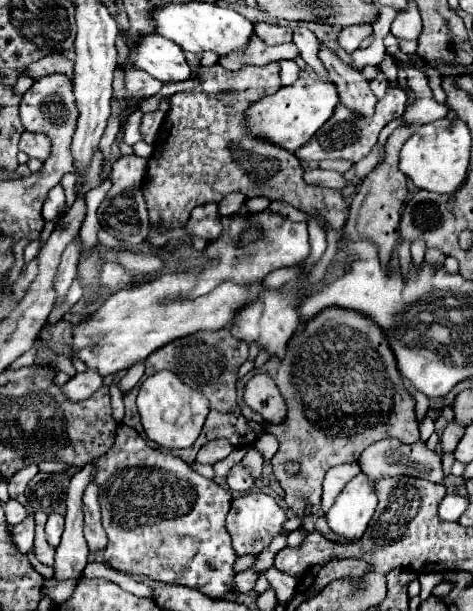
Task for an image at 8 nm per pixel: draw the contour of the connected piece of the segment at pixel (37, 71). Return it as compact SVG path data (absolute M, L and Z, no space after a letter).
M49 54L39 62L31 62L31 66L27 66L27 74L35 80L47 74L65 74L73 78L73 60L69 60L63 54Z

